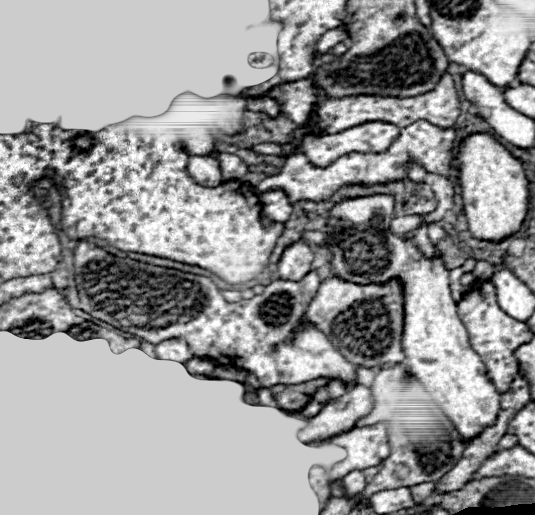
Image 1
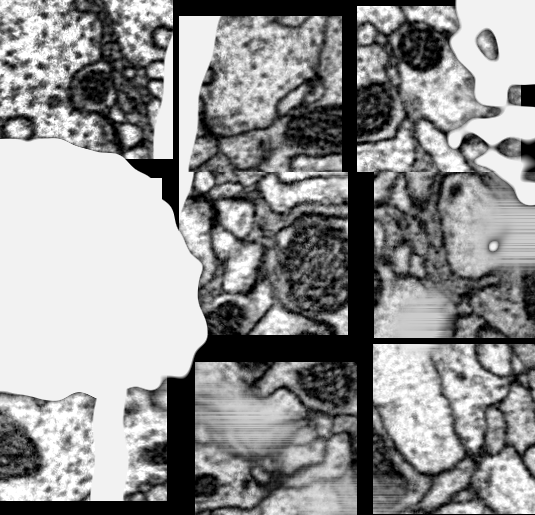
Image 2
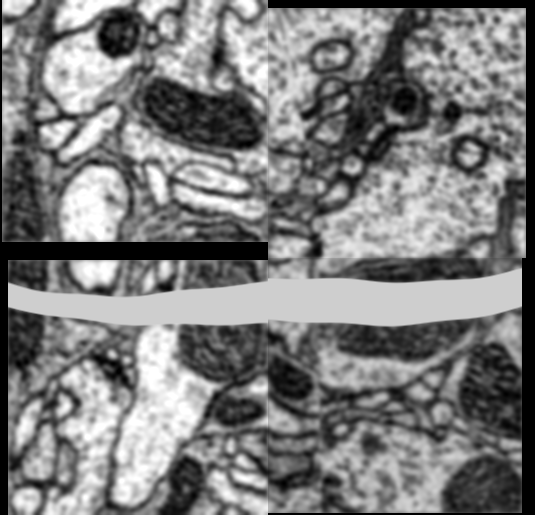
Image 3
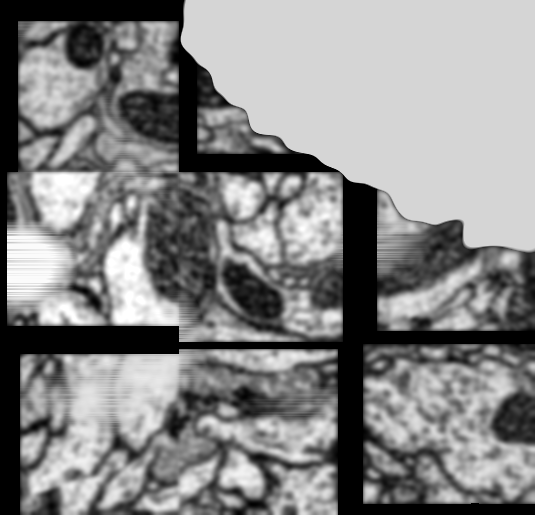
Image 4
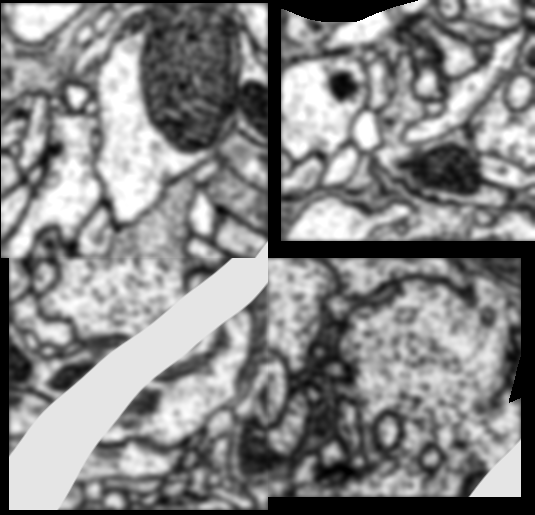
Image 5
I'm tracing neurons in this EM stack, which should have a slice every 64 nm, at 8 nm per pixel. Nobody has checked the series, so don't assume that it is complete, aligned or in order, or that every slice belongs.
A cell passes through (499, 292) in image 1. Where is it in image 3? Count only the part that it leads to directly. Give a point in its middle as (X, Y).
(64, 405)

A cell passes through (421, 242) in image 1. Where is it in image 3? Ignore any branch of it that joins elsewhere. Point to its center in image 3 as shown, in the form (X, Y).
(165, 271)

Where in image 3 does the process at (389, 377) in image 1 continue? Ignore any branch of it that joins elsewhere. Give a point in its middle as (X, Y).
(448, 501)

